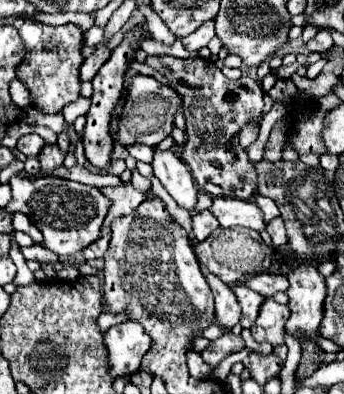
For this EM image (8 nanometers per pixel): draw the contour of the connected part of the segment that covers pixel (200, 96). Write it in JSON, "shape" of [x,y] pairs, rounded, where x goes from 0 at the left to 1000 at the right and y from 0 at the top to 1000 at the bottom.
{"shape":[[[488,140],[424,145],[424,165],[471,175],[494,211],[529,241],[529,287],[541,302],[541,363],[529,404],[547,414],[570,470],[628,495],[727,505],[750,475],[750,444],[738,439],[738,414],[721,404],[715,378],[698,373],[698,332],[727,307],[756,307],[767,277],[767,231],[733,195],[698,195],[692,206],[663,201],[616,155],[587,145],[506,150]]]}

